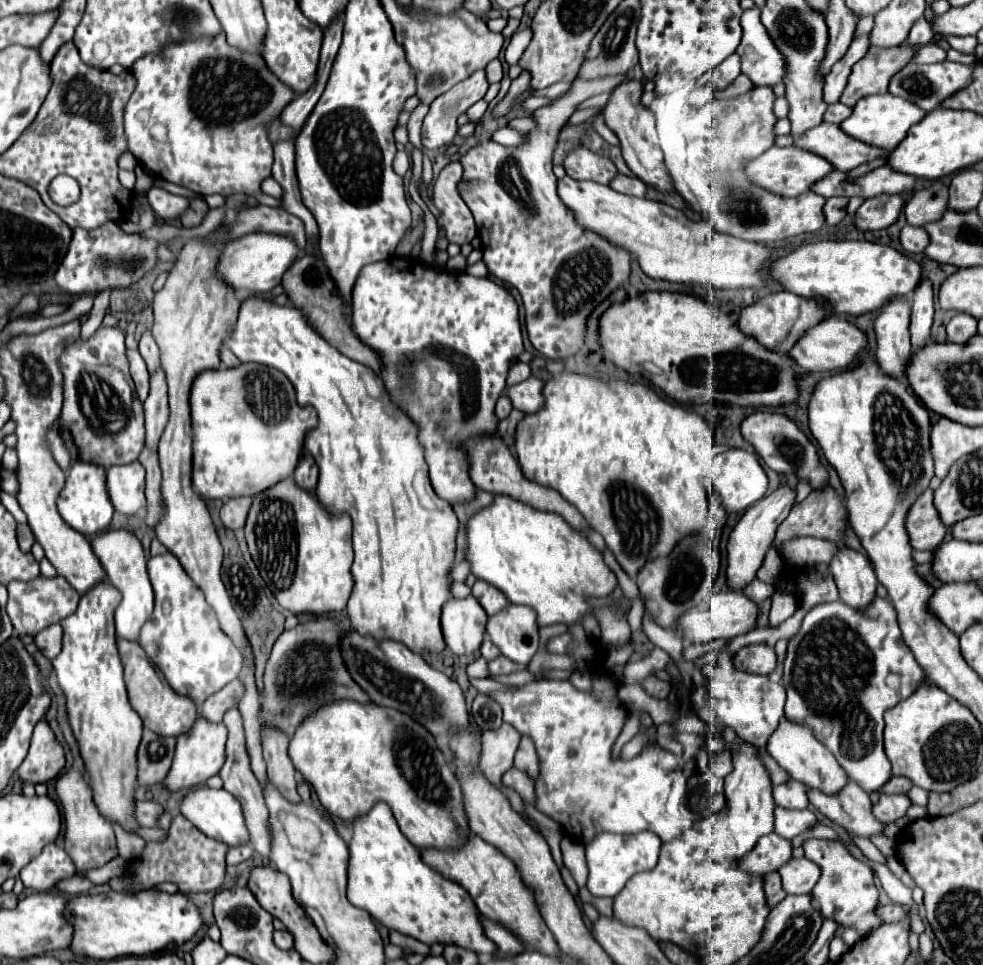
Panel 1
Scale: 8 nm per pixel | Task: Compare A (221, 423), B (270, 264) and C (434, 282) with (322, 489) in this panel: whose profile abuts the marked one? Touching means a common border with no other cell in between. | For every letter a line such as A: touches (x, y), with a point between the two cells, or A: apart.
A: touches (295, 394)
B: touches (255, 294)
C: touches (428, 474)

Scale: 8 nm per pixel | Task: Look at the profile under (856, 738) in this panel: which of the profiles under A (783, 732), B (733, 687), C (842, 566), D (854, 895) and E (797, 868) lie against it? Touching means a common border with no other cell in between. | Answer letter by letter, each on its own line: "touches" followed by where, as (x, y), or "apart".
A: touches (820, 741)
B: touches (785, 697)
C: touches (855, 607)
D: apart
E: apart

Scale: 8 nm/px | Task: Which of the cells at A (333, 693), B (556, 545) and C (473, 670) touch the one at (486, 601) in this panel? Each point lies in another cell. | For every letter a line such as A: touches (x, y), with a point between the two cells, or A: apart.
A: apart
B: touches (495, 587)
C: apart

